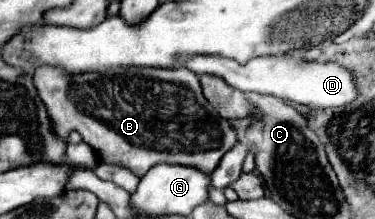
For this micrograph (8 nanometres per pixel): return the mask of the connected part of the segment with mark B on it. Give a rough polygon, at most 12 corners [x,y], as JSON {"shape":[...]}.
{"shape":[[186,67],[34,73],[102,163],[212,173],[238,141]]}

